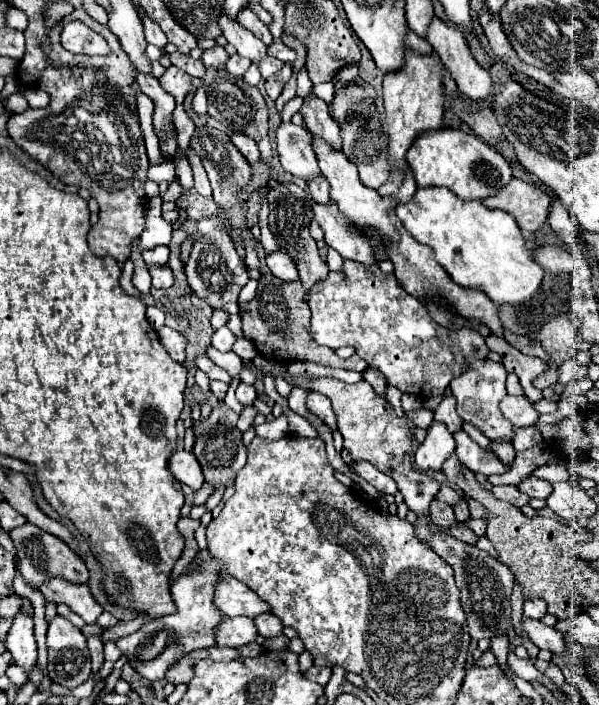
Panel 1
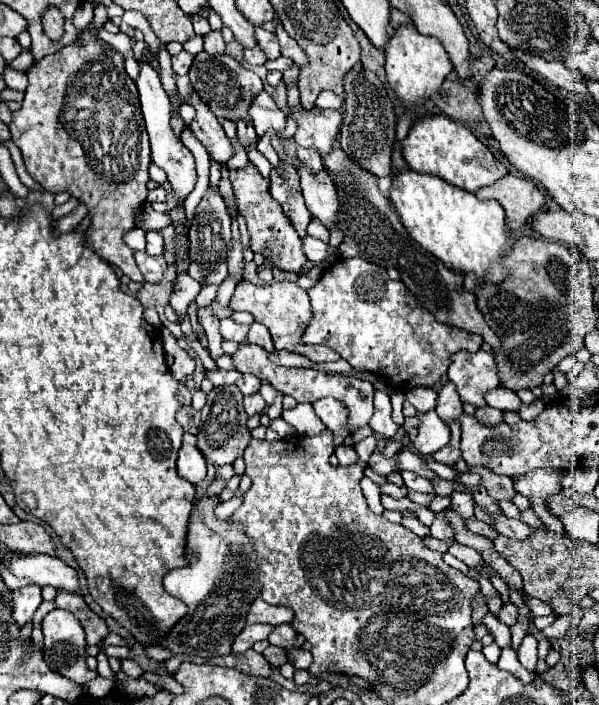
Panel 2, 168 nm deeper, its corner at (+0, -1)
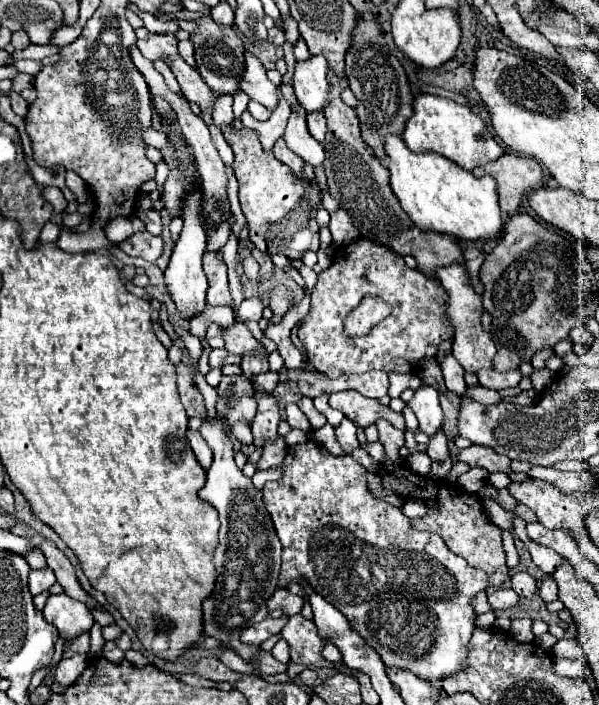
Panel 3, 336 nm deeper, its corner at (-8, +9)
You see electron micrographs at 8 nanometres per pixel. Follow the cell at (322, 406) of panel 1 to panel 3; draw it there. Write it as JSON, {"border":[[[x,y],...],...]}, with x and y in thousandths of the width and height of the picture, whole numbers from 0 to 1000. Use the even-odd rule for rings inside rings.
{"border":[[[578,553],[578,556],[561,556],[561,559],[551,559],[548,565],[551,576],[574,584],[574,590],[581,596],[588,596],[594,604],[601,607],[611,607],[618,601],[624,601],[631,593],[644,590],[644,596],[658,599],[661,607],[674,610],[674,590],[671,587],[661,587],[654,584],[648,576],[638,576],[631,567],[618,567],[618,565],[608,565],[601,556],[594,553]]]}

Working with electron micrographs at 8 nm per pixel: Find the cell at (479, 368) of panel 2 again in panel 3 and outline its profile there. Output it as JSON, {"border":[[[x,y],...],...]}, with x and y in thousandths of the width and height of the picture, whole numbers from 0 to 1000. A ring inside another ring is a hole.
{"border":[[[755,374],[755,377],[735,380],[731,383],[731,397],[735,397],[738,409],[751,420],[745,445],[751,448],[751,457],[758,460],[758,488],[755,488],[758,508],[771,516],[771,522],[778,528],[788,528],[788,530],[795,530],[801,525],[821,525],[825,522],[828,491],[825,491],[825,482],[818,479],[818,474],[811,474],[805,460],[801,460],[805,426],[801,426],[801,420],[791,414],[791,409],[785,403],[781,383],[775,377],[768,377],[768,374]]]}

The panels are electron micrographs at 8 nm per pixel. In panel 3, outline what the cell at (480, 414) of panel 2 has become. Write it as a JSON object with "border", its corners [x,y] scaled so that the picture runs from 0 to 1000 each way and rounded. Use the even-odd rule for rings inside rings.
{"border":[[[795,548],[795,550],[781,550],[778,553],[785,565],[805,570],[805,573],[835,573],[838,570],[838,562],[828,556],[828,553],[815,553],[815,550],[805,550],[805,548]]]}

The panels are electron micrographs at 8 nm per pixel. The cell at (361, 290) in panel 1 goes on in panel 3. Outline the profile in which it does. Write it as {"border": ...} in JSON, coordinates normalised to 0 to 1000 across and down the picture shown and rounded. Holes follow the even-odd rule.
{"border":[[[594,340],[564,352],[554,377],[531,391],[531,403],[518,420],[518,445],[497,468],[497,479],[508,485],[511,505],[524,522],[548,533],[604,530],[614,525],[694,528],[705,511],[728,505],[741,482],[758,479],[758,462],[745,448],[748,417],[738,411],[735,400],[681,380],[671,363],[618,340]],[[608,420],[638,423],[654,434],[654,443],[611,477],[581,479],[571,471],[574,448],[594,437]]]}

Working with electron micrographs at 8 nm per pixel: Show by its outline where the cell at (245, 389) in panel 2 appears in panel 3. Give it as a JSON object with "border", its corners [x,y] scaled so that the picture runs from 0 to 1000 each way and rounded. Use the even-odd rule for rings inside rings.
{"border":[[[404,505],[401,522],[411,536],[427,536],[447,525],[447,505]]]}

